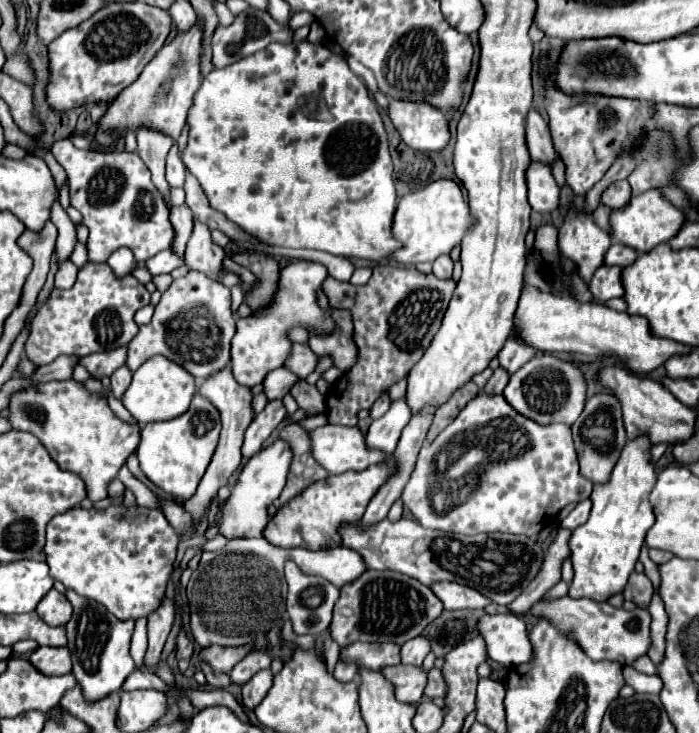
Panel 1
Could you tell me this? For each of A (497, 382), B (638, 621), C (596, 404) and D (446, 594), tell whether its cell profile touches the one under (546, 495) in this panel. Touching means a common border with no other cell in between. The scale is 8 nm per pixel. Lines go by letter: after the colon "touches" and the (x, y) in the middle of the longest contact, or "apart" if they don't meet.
A: touches (490, 395)
B: apart
C: touches (577, 459)
D: apart

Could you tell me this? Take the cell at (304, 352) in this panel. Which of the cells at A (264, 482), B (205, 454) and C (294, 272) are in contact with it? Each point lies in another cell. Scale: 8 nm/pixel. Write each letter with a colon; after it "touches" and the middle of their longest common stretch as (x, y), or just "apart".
A: apart
B: apart
C: touches (288, 355)

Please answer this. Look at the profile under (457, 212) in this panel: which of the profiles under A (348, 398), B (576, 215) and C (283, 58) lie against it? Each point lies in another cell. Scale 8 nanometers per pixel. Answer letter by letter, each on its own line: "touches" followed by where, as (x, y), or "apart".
A: touches (400, 264)
B: apart
C: touches (391, 231)

